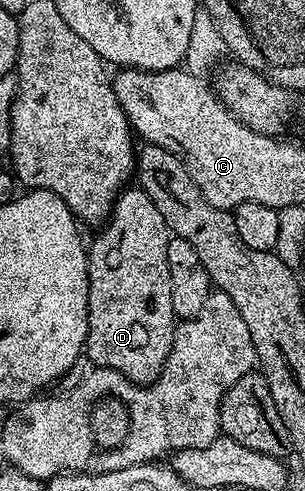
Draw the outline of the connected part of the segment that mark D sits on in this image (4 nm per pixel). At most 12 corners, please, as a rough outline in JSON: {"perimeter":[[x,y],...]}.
{"perimeter":[[132,185],[88,248],[92,367],[170,357],[170,232]]}

